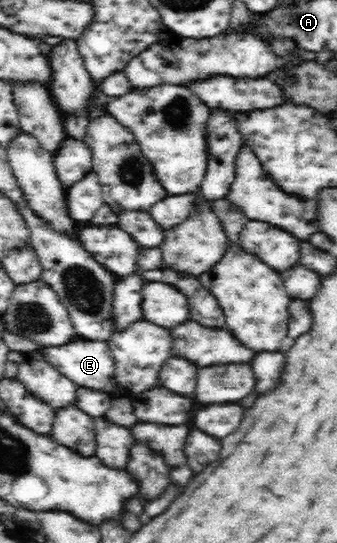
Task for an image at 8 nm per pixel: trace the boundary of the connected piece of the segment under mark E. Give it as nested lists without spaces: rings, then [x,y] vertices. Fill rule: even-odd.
[[[74,339],[58,347],[45,347],[42,357],[45,357],[51,366],[54,366],[58,372],[62,372],[66,378],[70,378],[79,388],[110,393],[119,386],[114,378],[114,358],[110,355],[109,345],[105,341]]]

